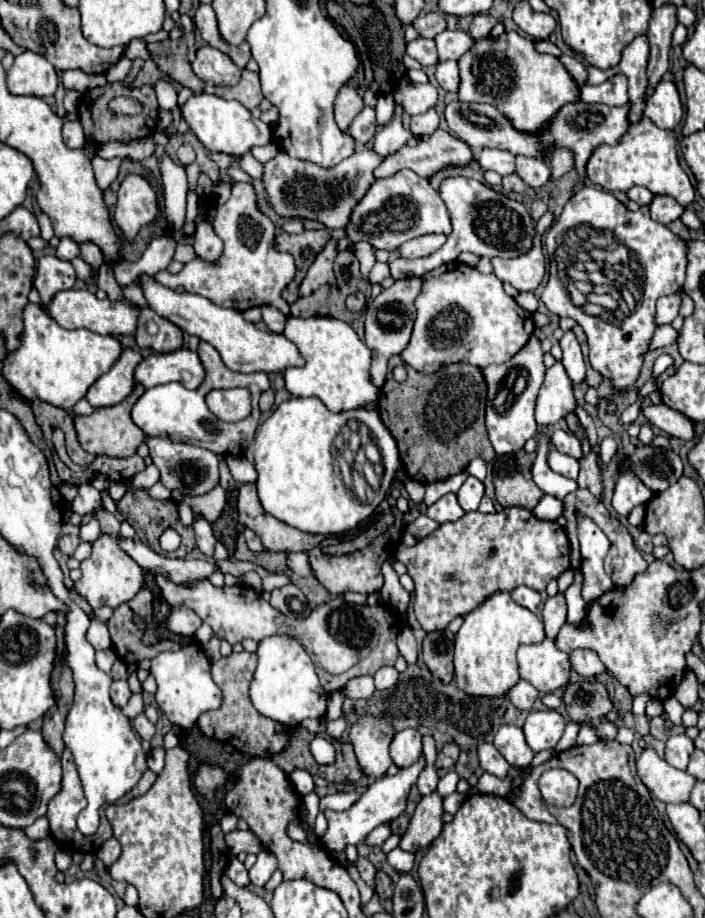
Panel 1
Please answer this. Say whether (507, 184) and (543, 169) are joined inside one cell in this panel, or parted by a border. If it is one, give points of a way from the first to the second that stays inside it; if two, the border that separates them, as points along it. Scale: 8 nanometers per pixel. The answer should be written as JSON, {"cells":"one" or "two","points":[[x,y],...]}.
{"cells":"two","points":[[516,173],[529,186],[529,190]]}

